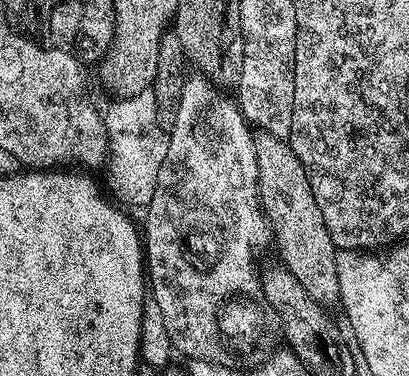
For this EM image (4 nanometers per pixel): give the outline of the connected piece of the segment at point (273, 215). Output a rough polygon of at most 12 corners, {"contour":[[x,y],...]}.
{"contour":[[281,136],[254,137],[258,197],[281,267],[337,305],[335,247]]}

